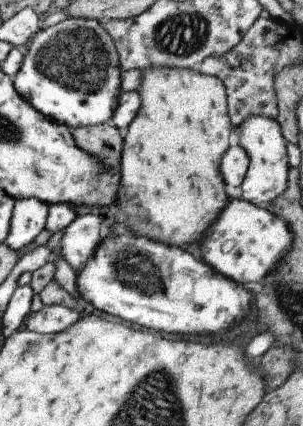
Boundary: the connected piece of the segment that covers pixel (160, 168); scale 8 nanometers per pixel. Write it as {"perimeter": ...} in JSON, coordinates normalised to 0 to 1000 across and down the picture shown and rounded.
{"perimeter":[[[495,157],[472,167],[475,185],[455,211],[469,246],[455,270],[442,275],[436,289],[422,298],[422,312],[406,324],[406,354],[399,362],[396,406],[399,406],[399,437],[386,453],[386,467],[380,472],[389,491],[422,507],[422,516],[393,521],[409,528],[416,538],[429,538],[442,552],[475,552],[475,556],[502,556],[508,566],[535,566],[548,575],[614,575],[614,570],[634,570],[634,566],[653,566],[673,542],[683,545],[686,528],[713,514],[713,505],[733,495],[733,486],[746,481],[752,462],[762,460],[752,446],[752,458],[739,448],[739,425],[733,425],[733,411],[719,401],[726,378],[733,369],[752,354],[759,345],[756,326],[759,312],[766,312],[766,291],[759,289],[752,270],[752,242],[746,237],[746,214],[739,200],[726,195],[726,185],[713,185],[693,176],[667,176],[653,171],[653,164],[634,162],[541,162],[541,157]]]}

